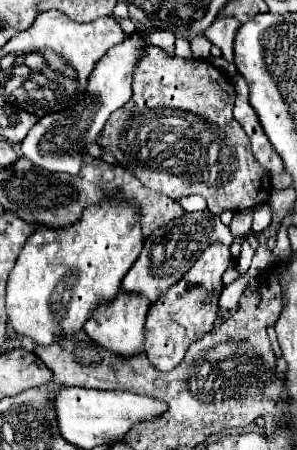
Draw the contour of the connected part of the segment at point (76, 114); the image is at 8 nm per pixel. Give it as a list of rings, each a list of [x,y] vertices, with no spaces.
[[[142,32],[130,34],[120,46],[114,46],[112,50],[108,50],[108,54],[100,58],[100,62],[94,66],[92,78],[88,78],[88,86],[82,94],[82,102],[70,110],[40,118],[20,144],[22,156],[50,172],[78,174],[80,160],[82,160],[80,152],[86,150],[88,144],[98,140],[110,112],[118,110],[130,100],[132,70],[136,68],[136,62],[140,62],[140,54],[144,54],[144,50],[146,50],[146,40],[142,38]]]

